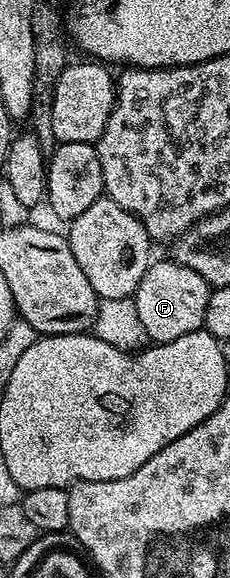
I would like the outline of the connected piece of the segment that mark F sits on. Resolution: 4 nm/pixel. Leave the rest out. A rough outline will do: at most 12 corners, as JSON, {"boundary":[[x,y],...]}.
{"boundary":[[172,260],[148,265],[133,299],[148,339],[203,328],[210,285]]}

